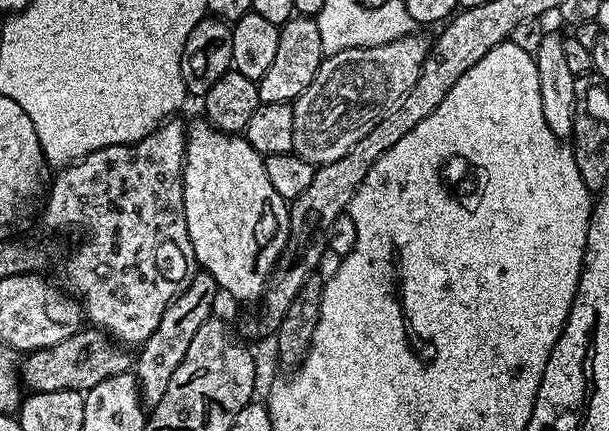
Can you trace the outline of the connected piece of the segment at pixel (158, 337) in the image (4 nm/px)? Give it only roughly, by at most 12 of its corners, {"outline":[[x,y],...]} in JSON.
{"outline":[[197,274],[138,347],[133,373],[144,407],[165,396],[217,295]]}

